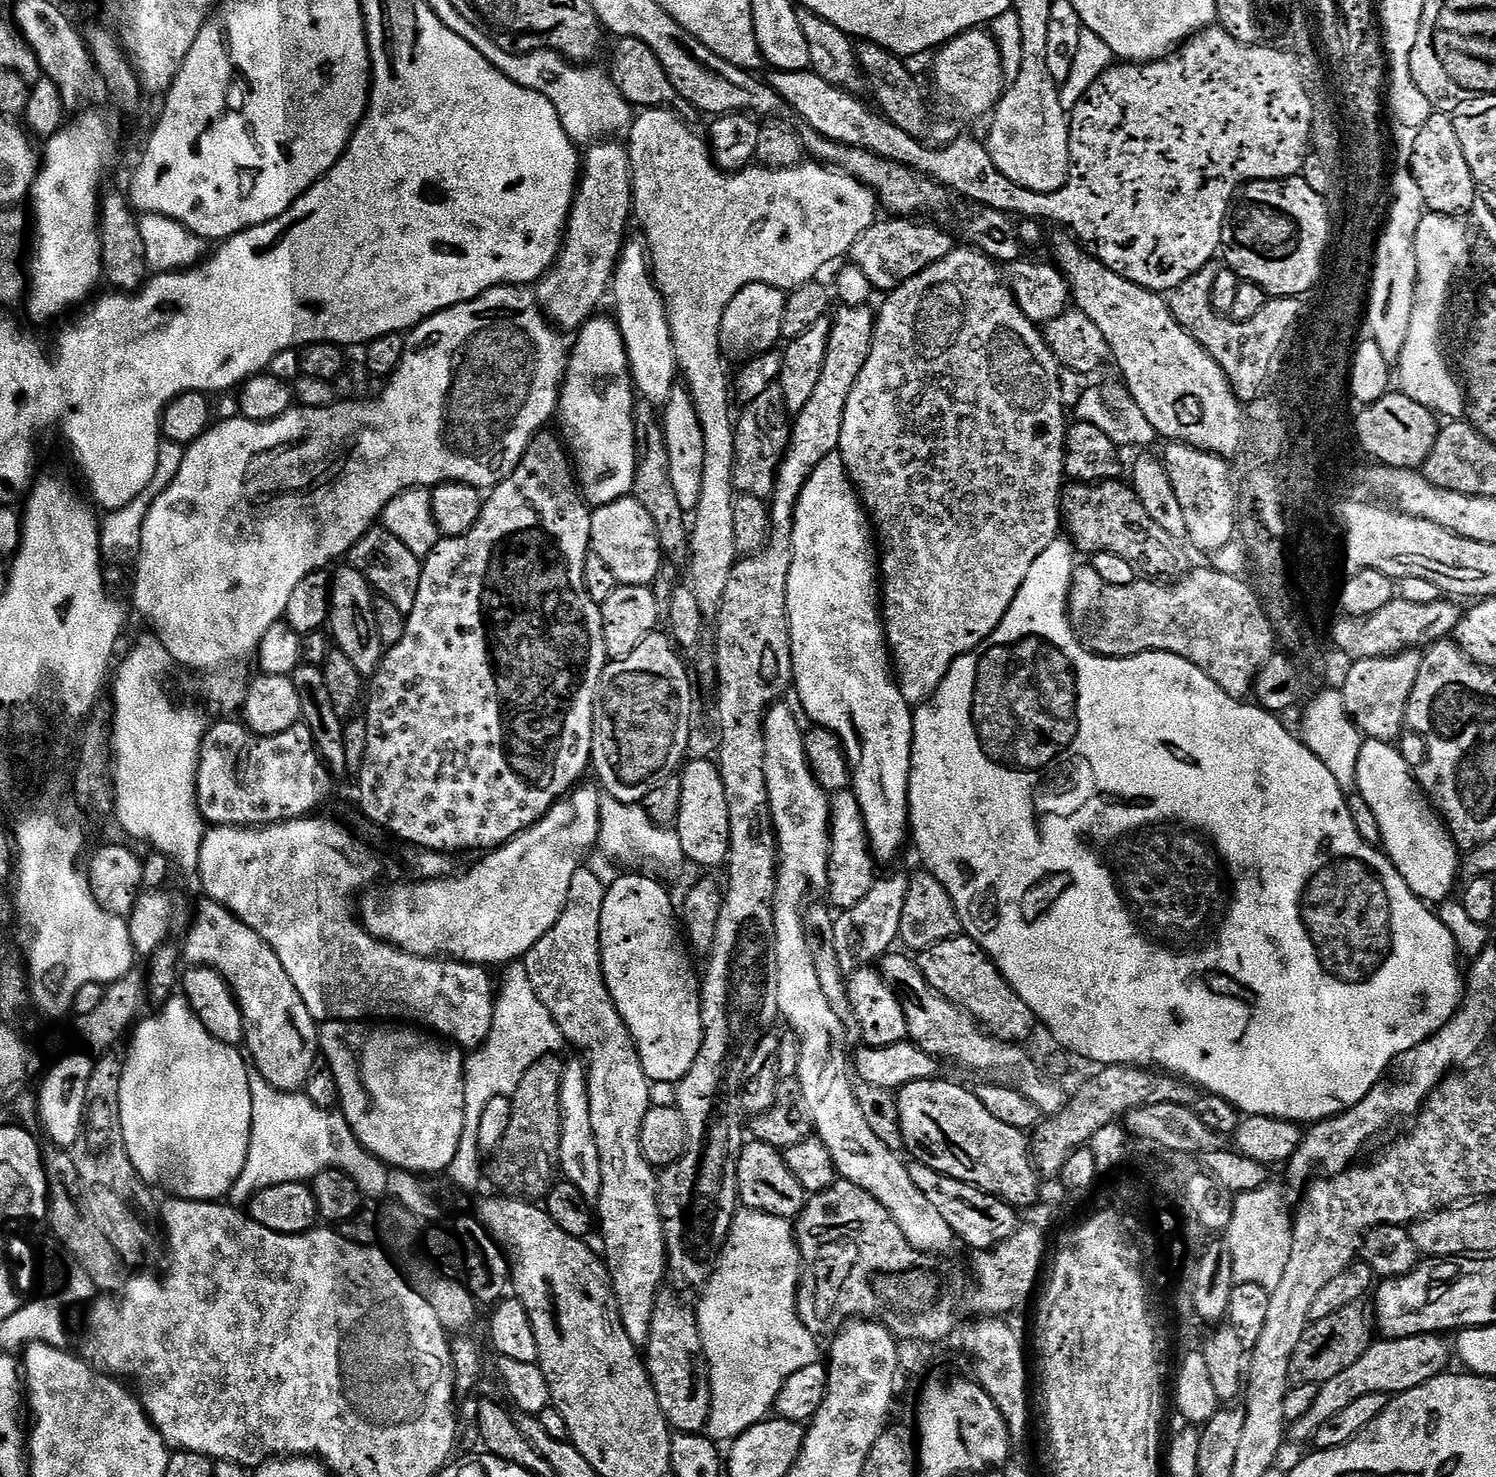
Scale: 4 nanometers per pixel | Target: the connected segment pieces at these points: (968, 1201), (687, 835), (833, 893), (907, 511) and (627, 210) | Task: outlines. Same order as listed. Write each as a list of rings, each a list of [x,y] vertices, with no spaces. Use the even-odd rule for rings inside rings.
[[[909,1163],[908,1173],[910,1178],[914,1178],[914,1186],[918,1186],[918,1190],[926,1194],[926,1198],[938,1210],[938,1214],[946,1218],[946,1226],[950,1226],[953,1237],[960,1239],[961,1236],[972,1250],[997,1248],[999,1244],[1006,1242],[1006,1238],[1016,1233],[1018,1212],[1005,1200],[999,1200],[994,1194],[958,1178],[944,1176],[925,1164]]]
[[[689,759],[679,773],[682,782],[682,806],[674,829],[681,838],[682,850],[688,862],[701,864],[704,868],[716,868],[725,863],[730,850],[730,810],[726,806],[726,789],[722,787],[722,774],[715,763],[708,760]]]
[[[851,790],[831,793],[832,818],[830,821],[830,851],[828,854],[828,887],[826,895],[832,899],[831,907],[836,910],[858,905],[872,884],[878,879],[877,861],[868,846],[868,831],[862,818],[862,806]]]
[[[960,246],[953,247],[948,256],[938,262],[934,262],[928,269],[922,270],[921,273],[918,273],[916,277],[910,278],[900,288],[889,291],[886,298],[888,298],[888,301],[881,308],[878,308],[876,329],[874,330],[874,338],[870,346],[870,354],[866,358],[866,366],[862,366],[862,374],[858,374],[858,382],[854,382],[854,390],[850,390],[850,398],[846,402],[846,414],[842,418],[842,434],[840,435],[838,454],[846,466],[848,476],[852,480],[852,485],[855,486],[871,523],[874,525],[875,535],[878,537],[878,548],[880,551],[878,567],[882,573],[882,619],[890,659],[894,665],[894,679],[897,686],[900,687],[902,698],[906,698],[906,702],[910,706],[919,706],[927,702],[936,693],[938,686],[946,678],[950,666],[958,657],[965,656],[967,652],[973,652],[999,626],[1006,614],[1006,610],[1010,610],[1010,606],[1014,602],[1014,598],[1018,594],[1022,582],[1026,582],[1026,574],[1030,570],[1030,566],[1034,566],[1034,558],[1038,558],[1038,554],[1042,554],[1042,550],[1046,550],[1046,546],[1053,544],[1061,535],[1060,497],[1066,487],[1066,477],[1064,474],[1064,433],[1066,431],[1066,419],[1064,420],[1064,415],[1066,415],[1066,409],[1062,402],[1062,390],[1060,389],[1060,374],[1062,369],[1056,363],[1050,346],[1044,341],[1043,331],[1033,320],[1026,318],[1026,314],[1022,314],[1022,310],[1016,304],[1016,299],[1012,296],[1012,291],[1008,288],[1004,273],[998,267],[997,261],[984,255],[983,252],[973,250],[968,246],[965,246],[965,248],[960,248]]]
[[[597,142],[587,149],[582,156],[582,171],[576,189],[576,201],[568,215],[568,227],[564,230],[564,243],[555,264],[548,269],[544,279],[535,285],[536,299],[549,321],[561,331],[577,331],[585,321],[597,315],[600,299],[607,297],[612,283],[612,273],[616,271],[616,262],[620,258],[620,249],[626,243],[624,231],[628,220],[633,219],[632,207],[632,171],[627,147],[623,143]]]

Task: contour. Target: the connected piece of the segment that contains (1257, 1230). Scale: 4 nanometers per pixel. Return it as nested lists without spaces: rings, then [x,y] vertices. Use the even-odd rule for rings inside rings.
[[[1272,1182],[1258,1191],[1242,1192],[1235,1197],[1236,1208],[1228,1226],[1227,1238],[1224,1238],[1235,1283],[1262,1286],[1271,1294],[1282,1282],[1290,1260],[1290,1246],[1293,1245],[1293,1217],[1285,1196],[1285,1190]]]

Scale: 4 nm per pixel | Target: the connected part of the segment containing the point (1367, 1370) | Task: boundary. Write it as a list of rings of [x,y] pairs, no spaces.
[[[1429,1334],[1426,1336],[1411,1336],[1410,1338],[1398,1338],[1390,1340],[1387,1338],[1377,1339],[1366,1350],[1366,1354],[1362,1354],[1362,1358],[1358,1358],[1358,1362],[1354,1362],[1350,1366],[1346,1366],[1346,1370],[1342,1370],[1342,1374],[1330,1378],[1330,1382],[1321,1384],[1318,1387],[1318,1398],[1314,1398],[1314,1406],[1310,1406],[1310,1410],[1306,1410],[1306,1414],[1302,1414],[1302,1418],[1298,1418],[1298,1422],[1290,1425],[1290,1436],[1296,1440],[1311,1441],[1313,1434],[1318,1430],[1318,1426],[1322,1426],[1322,1422],[1326,1422],[1326,1418],[1334,1418],[1334,1414],[1339,1414],[1345,1406],[1350,1406],[1350,1402],[1354,1402],[1354,1398],[1363,1398],[1365,1394],[1382,1394],[1391,1397],[1393,1394],[1399,1394],[1410,1390],[1414,1386],[1422,1386],[1430,1378],[1441,1375],[1445,1371],[1444,1368],[1448,1364],[1448,1352],[1450,1356],[1450,1348],[1444,1345],[1445,1337],[1440,1334]]]

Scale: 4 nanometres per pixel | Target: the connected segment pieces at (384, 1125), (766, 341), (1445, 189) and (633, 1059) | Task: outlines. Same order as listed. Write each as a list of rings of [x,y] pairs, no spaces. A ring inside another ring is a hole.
[[[330,1020],[320,1024],[320,1051],[337,1080],[339,1107],[348,1125],[369,1152],[379,1154],[393,1169],[409,1174],[447,1173],[454,1162],[454,1154],[458,1154],[466,1118],[465,1053],[457,1045],[412,1026],[376,1026],[373,1032],[365,1036],[356,1028],[359,1027],[355,1023],[346,1020]],[[356,1056],[360,1056],[360,1080],[372,1099],[369,1104],[364,1104],[363,1098],[356,1096]]]
[[[751,284],[738,294],[726,306],[726,314],[722,314],[720,327],[720,350],[729,361],[747,362],[755,356],[773,351],[781,343],[782,314],[786,310],[786,292],[783,288]]]
[[[1433,111],[1426,124],[1411,138],[1410,171],[1418,190],[1422,190],[1425,209],[1457,218],[1471,213],[1478,185],[1474,174],[1470,174],[1470,166],[1466,166],[1466,154],[1462,154],[1462,146],[1458,143],[1458,130],[1454,130],[1453,117],[1447,112]]]
[[[581,866],[574,874],[574,878],[570,878],[570,894],[566,898],[566,906],[562,910],[562,916],[558,918],[558,922],[554,922],[554,926],[551,930],[543,936],[531,950],[529,950],[526,959],[523,961],[523,966],[530,974],[530,982],[534,982],[534,990],[538,994],[538,998],[542,998],[546,1010],[550,1010],[550,1014],[555,1018],[556,1025],[560,1028],[560,1032],[564,1036],[565,1041],[567,1041],[569,1045],[572,1043],[574,1047],[581,1048],[581,1050],[584,1051],[584,1053],[582,1053],[582,1059],[588,1070],[588,1089],[590,1090],[590,1126],[594,1126],[594,1138],[598,1142],[598,1154],[602,1158],[602,1190],[598,1197],[598,1232],[601,1232],[601,1234],[604,1235],[605,1253],[603,1252],[603,1255],[606,1257],[606,1267],[612,1280],[612,1291],[615,1294],[616,1304],[619,1306],[619,1316],[622,1318],[623,1325],[626,1326],[626,1332],[629,1335],[630,1340],[634,1342],[637,1347],[642,1348],[645,1347],[645,1344],[649,1340],[654,1304],[658,1297],[658,1293],[663,1287],[667,1273],[664,1219],[660,1216],[658,1172],[657,1169],[653,1168],[651,1162],[646,1159],[642,1146],[640,1145],[640,1136],[644,1132],[644,1119],[646,1118],[649,1108],[653,1107],[654,1104],[654,1099],[652,1100],[652,1091],[654,1091],[654,1088],[642,1070],[640,1051],[638,1051],[636,1044],[632,1041],[630,1030],[626,1026],[622,1014],[617,1010],[614,998],[610,994],[610,990],[604,981],[604,963],[600,960],[600,923],[602,922],[602,902],[604,901],[605,891],[605,881],[600,881],[599,874],[591,872],[591,870],[588,869],[588,866]]]

